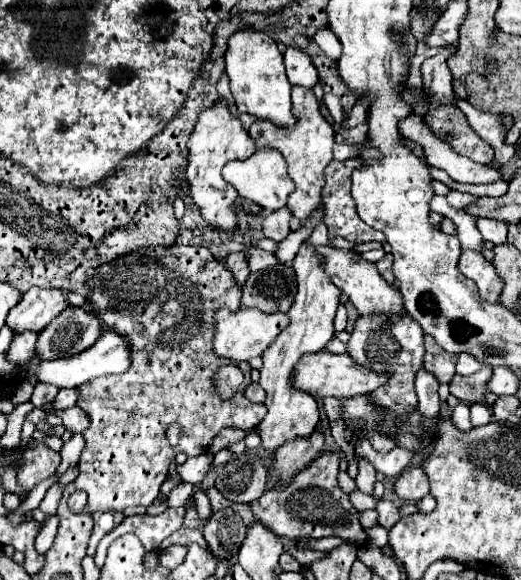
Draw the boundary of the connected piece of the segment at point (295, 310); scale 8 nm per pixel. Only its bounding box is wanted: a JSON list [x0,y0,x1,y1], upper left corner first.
[258,243,342,453]

